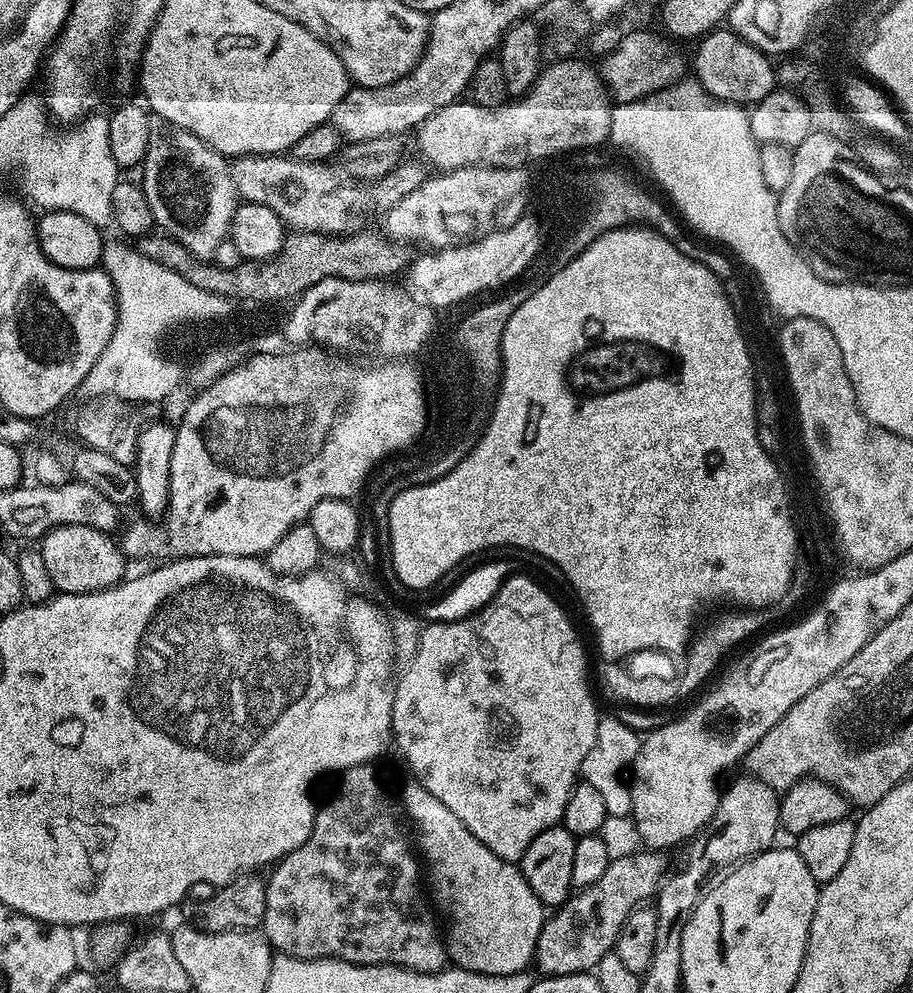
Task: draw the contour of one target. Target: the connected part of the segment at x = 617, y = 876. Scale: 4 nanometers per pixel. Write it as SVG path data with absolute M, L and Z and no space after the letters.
M643 850L644 852L632 852L629 856L617 855L606 866L606 874L594 882L594 886L573 891L563 904L555 909L556 912L545 919L542 926L542 934L538 936L536 954L534 957L535 967L541 968L544 976L569 976L579 972L591 973L598 962L606 953L613 951L616 939L630 914L635 908L647 905L660 891L660 885L665 879L664 860L659 851Z

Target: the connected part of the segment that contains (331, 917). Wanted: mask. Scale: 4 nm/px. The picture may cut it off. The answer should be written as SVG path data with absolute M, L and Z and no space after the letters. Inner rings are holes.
M359 764L339 773L340 785L337 786L336 793L325 804L321 803L317 807L314 826L310 830L310 838L306 838L306 842L302 846L298 846L298 850L283 856L271 869L272 877L269 875L266 880L266 914L264 915L262 934L277 953L303 960L334 958L335 960L345 960L351 964L393 964L415 972L442 972L449 963L446 940L441 929L440 932L436 929L436 920L432 917L433 909L430 907L425 889L422 887L422 868L418 863L417 853L414 851L409 833L398 815L397 805L394 800L394 805L392 805L392 800L388 797L388 792L384 789L384 784L374 769L372 764Z

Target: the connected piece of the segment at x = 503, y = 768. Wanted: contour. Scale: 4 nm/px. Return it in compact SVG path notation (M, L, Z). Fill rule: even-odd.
M513 574L498 590L497 594L483 609L464 620L444 623L425 623L420 629L420 641L411 660L403 665L404 673L399 673L392 694L392 734L394 748L404 755L408 768L413 772L415 783L421 784L442 806L446 806L458 817L458 822L486 846L498 858L519 862L526 854L530 842L542 834L542 830L555 828L564 819L566 802L578 783L580 767L594 746L598 734L601 713L596 712L596 700L588 689L588 660L584 648L576 637L576 628L568 621L568 616L552 601L552 596L540 584L535 584L528 576Z

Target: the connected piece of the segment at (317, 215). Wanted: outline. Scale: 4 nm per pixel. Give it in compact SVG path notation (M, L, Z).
M288 154L237 156L231 161L236 195L241 201L270 206L289 229L297 232L322 232L326 236L347 236L359 232L375 212L387 213L410 190L426 179L425 165L401 162L380 180L353 179L336 162L302 162Z

